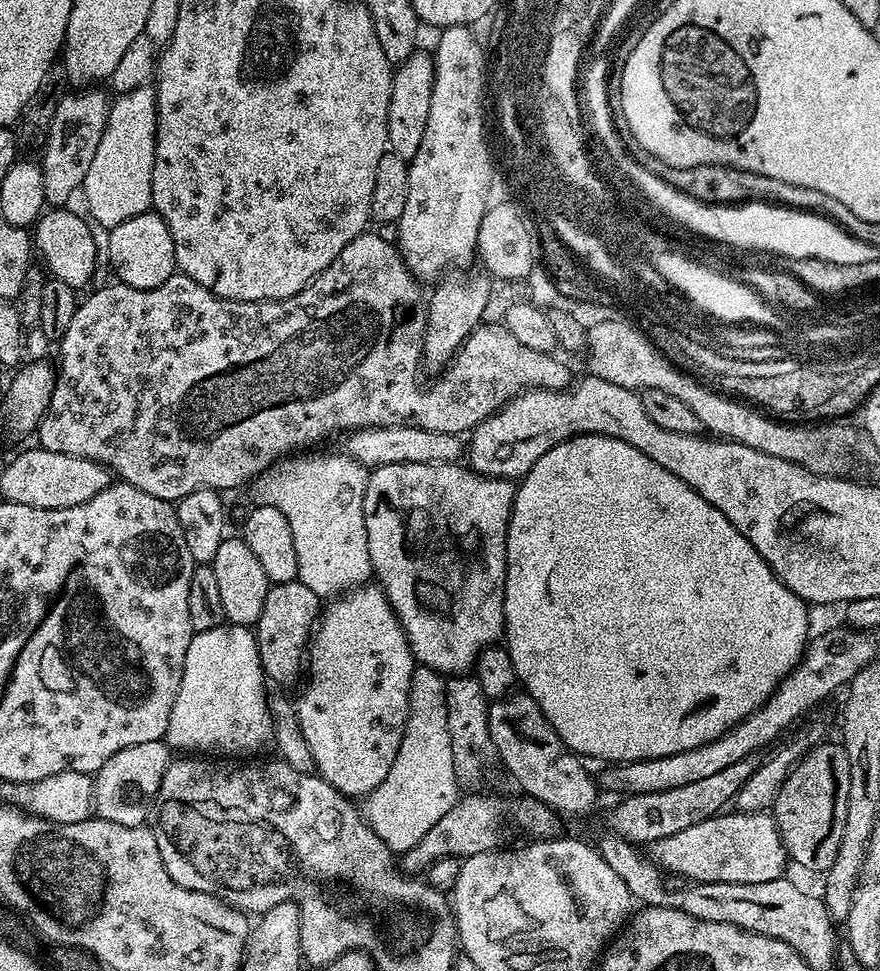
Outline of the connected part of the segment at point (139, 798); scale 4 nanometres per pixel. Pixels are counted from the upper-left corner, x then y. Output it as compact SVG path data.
M164 740L142 742L138 746L118 750L118 754L114 754L114 758L107 760L94 774L92 785L95 815L106 822L118 822L118 826L143 825L149 819L150 809L160 789L160 783L173 759L173 749L169 748Z

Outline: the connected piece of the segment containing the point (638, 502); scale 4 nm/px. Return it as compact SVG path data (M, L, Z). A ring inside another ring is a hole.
M578 436L574 442L545 447L542 458L538 458L538 462L534 462L534 466L519 481L516 490L512 517L508 523L508 537L506 538L506 562L508 565L506 566L506 578L504 579L503 639L506 641L506 647L510 654L510 662L514 662L519 687L530 698L534 698L534 702L538 702L546 722L558 734L558 738L562 738L565 746L571 752L576 753L577 756L587 758L589 761L591 761L590 759L608 760L604 762L629 764L631 760L653 760L654 758L662 758L666 754L678 754L686 750L694 750L706 742L714 742L719 736L726 734L726 730L733 728L739 720L745 720L754 710L758 710L768 701L770 694L774 694L776 687L792 673L792 669L796 667L802 655L802 646L807 645L810 640L810 631L808 632L809 605L793 596L790 589L784 587L784 583L778 580L773 573L764 576L764 568L756 568L756 560L748 560L750 542L732 544L734 526L731 524L729 528L724 528L724 523L727 520L716 520L716 508L713 512L708 512L710 502L692 504L692 496L684 496L684 488L676 488L676 477L673 480L668 480L668 475L670 475L670 470L656 467L656 463L653 460L648 460L646 454L633 452L629 444L619 443L609 436ZM668 496L676 496L676 520L684 520L684 528L676 528L676 536L700 536L700 544L676 544L676 552L700 552L700 560L668 560ZM708 552L716 552L716 560L708 560ZM724 552L740 552L740 560L724 560Z

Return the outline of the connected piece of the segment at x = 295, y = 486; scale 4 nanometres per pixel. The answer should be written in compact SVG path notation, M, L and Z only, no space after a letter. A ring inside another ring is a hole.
M304 454L299 458L279 463L260 476L258 500L259 503L274 506L282 510L282 514L286 514L290 522L290 534L294 534L294 550L298 554L300 583L310 586L310 590L314 590L314 594L318 597L335 598L363 585L373 575L364 525L364 491L368 485L369 469L347 454L308 455L312 454Z

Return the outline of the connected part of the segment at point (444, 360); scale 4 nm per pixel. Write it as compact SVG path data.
M452 270L445 273L435 283L436 288L433 292L429 293L427 326L423 334L421 352L421 371L425 375L436 376L444 371L457 350L464 344L464 340L485 319L484 311L492 300L493 277L484 270L478 270L472 278L460 272L463 271Z

